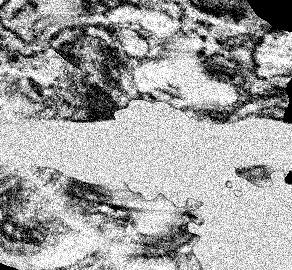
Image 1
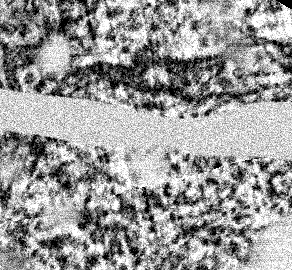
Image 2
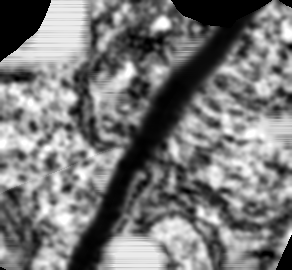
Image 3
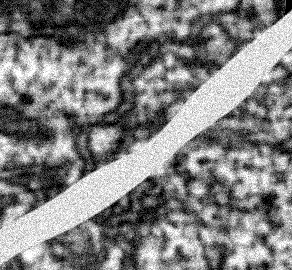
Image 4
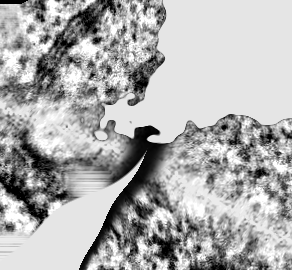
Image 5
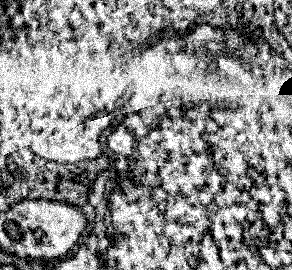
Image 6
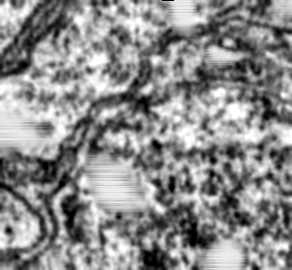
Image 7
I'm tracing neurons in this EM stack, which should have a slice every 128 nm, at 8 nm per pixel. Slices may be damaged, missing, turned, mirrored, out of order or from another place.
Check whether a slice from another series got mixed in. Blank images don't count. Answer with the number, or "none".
1

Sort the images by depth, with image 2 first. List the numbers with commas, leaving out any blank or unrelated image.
2, 5, 7, 6, 3, 4

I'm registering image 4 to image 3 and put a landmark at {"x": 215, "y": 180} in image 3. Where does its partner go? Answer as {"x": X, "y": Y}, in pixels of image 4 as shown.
{"x": 141, "y": 241}

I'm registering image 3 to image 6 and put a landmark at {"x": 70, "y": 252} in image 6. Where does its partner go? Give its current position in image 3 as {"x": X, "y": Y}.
{"x": 212, "y": 255}

